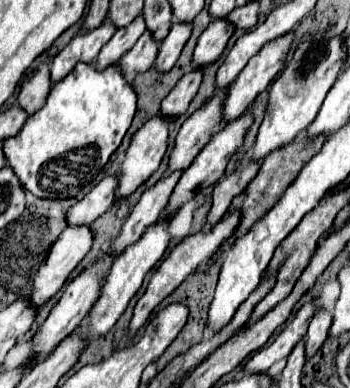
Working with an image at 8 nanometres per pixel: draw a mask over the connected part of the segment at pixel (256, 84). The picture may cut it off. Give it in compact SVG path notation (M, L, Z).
M287 34L267 44L267 48L259 52L259 56L253 56L249 60L247 68L239 72L237 80L227 90L227 98L221 110L221 124L229 124L241 118L243 112L247 112L247 108L253 104L257 94L271 84L271 80L283 68L285 54L289 52L291 42L293 42L293 34Z

